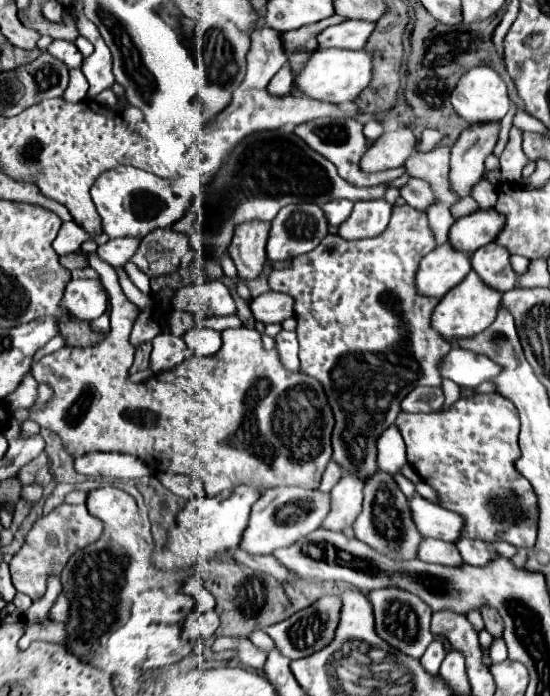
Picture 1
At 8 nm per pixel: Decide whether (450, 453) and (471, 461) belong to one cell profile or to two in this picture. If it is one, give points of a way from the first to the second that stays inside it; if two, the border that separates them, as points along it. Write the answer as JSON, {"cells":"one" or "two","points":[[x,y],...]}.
{"cells":"one","points":[[461,455]]}

